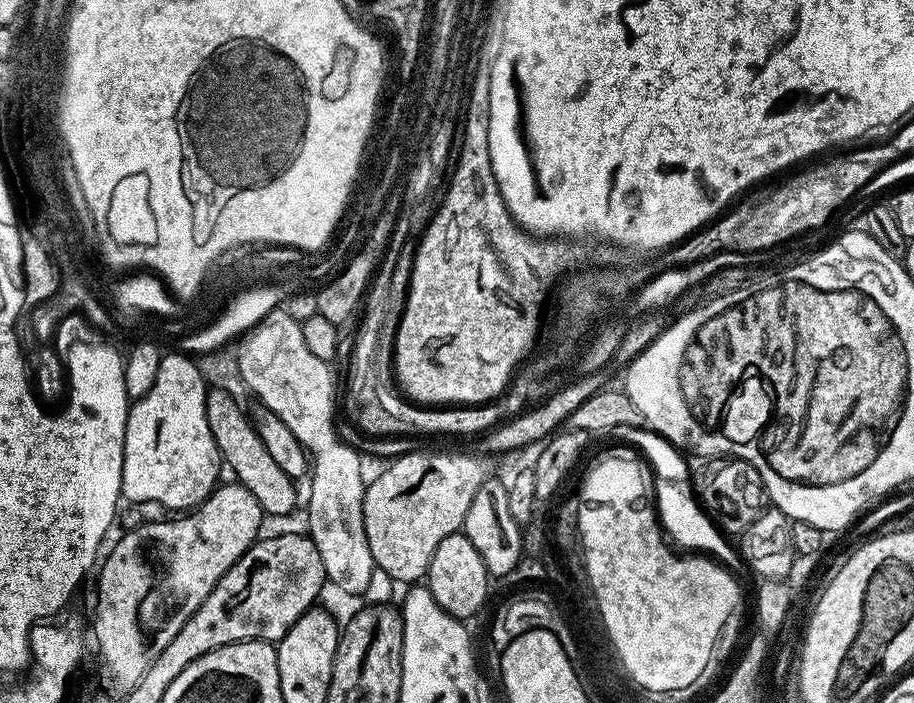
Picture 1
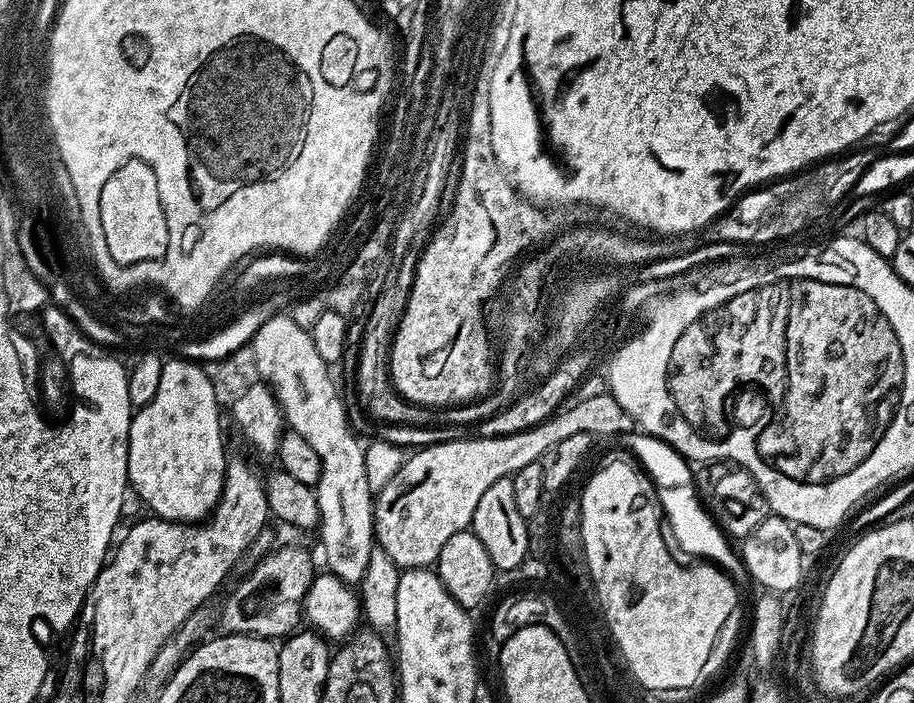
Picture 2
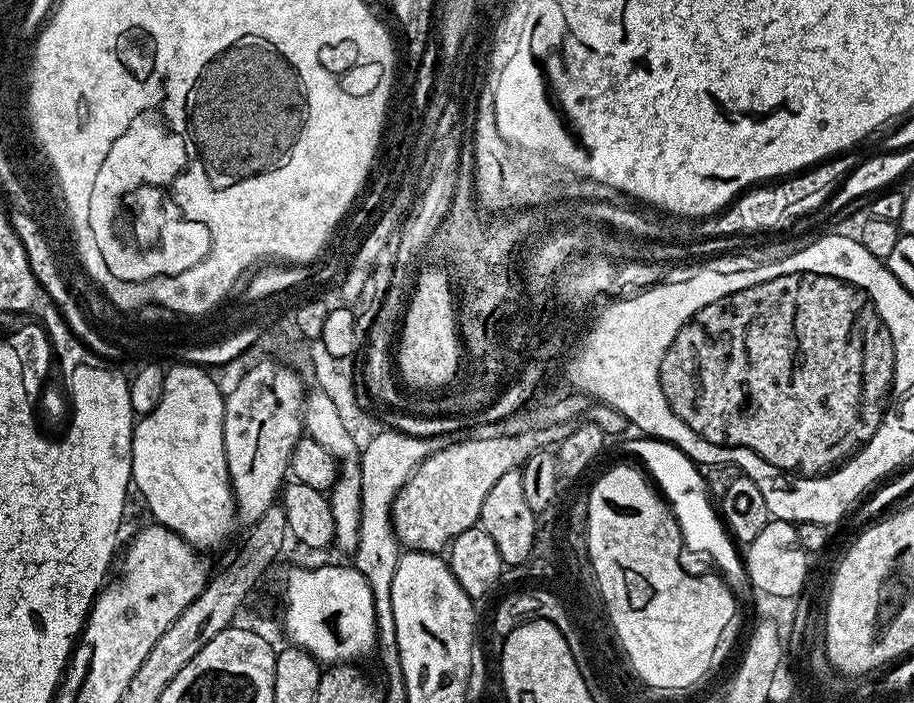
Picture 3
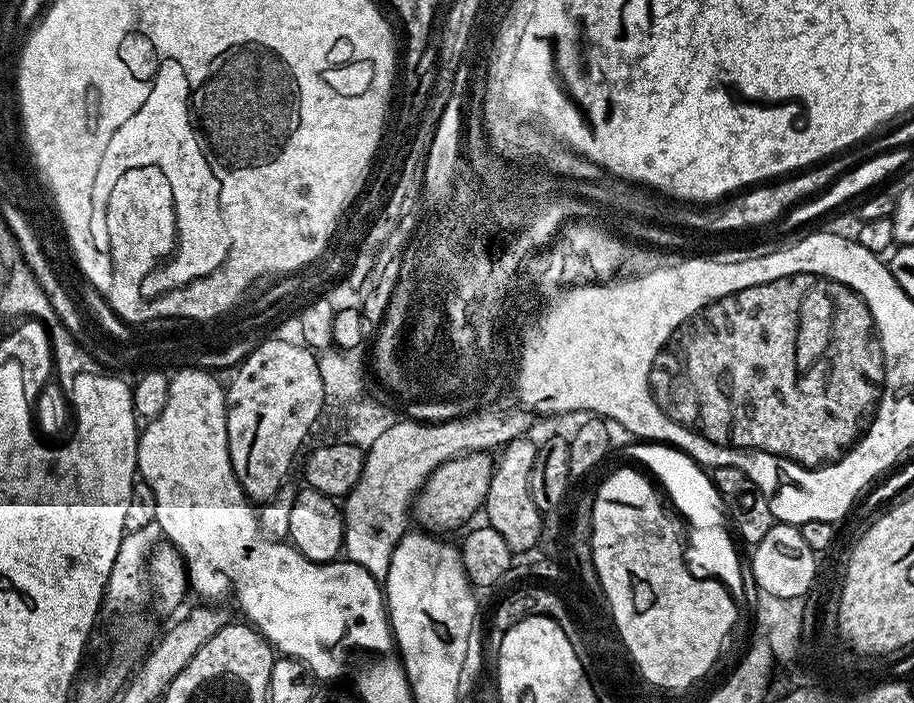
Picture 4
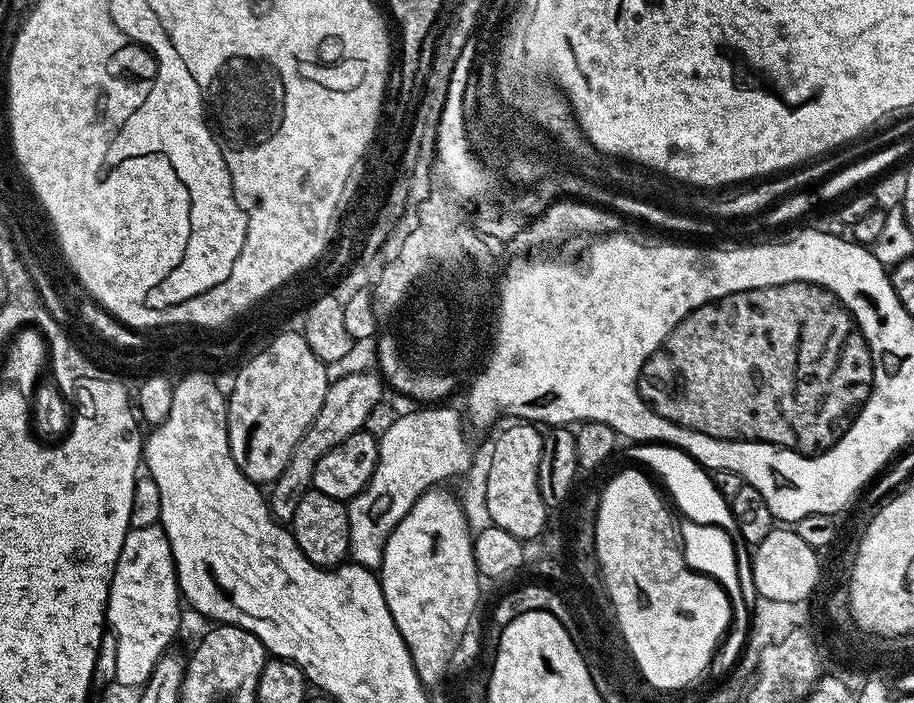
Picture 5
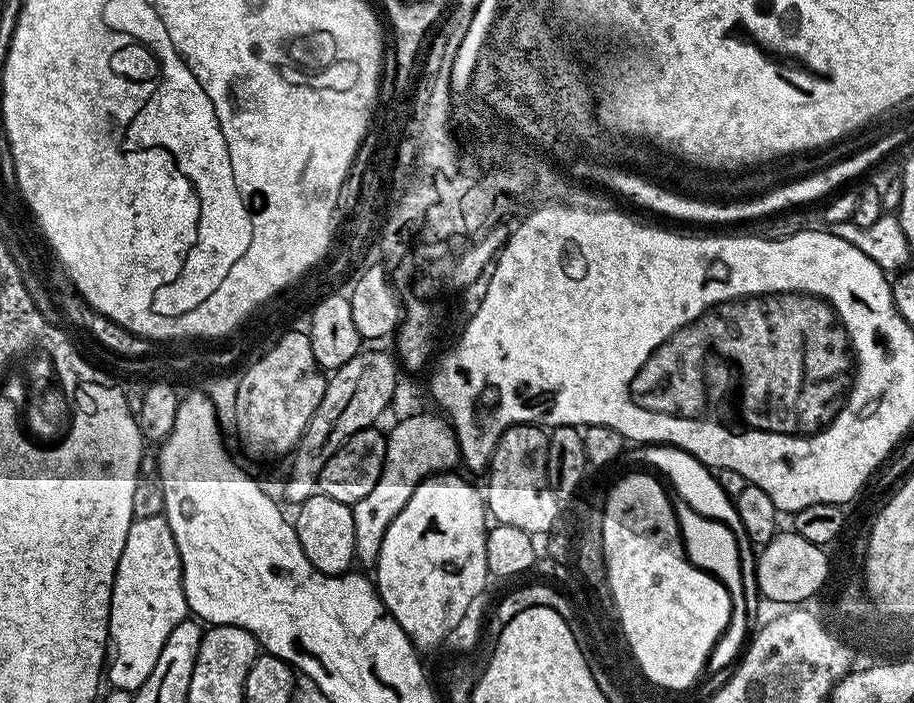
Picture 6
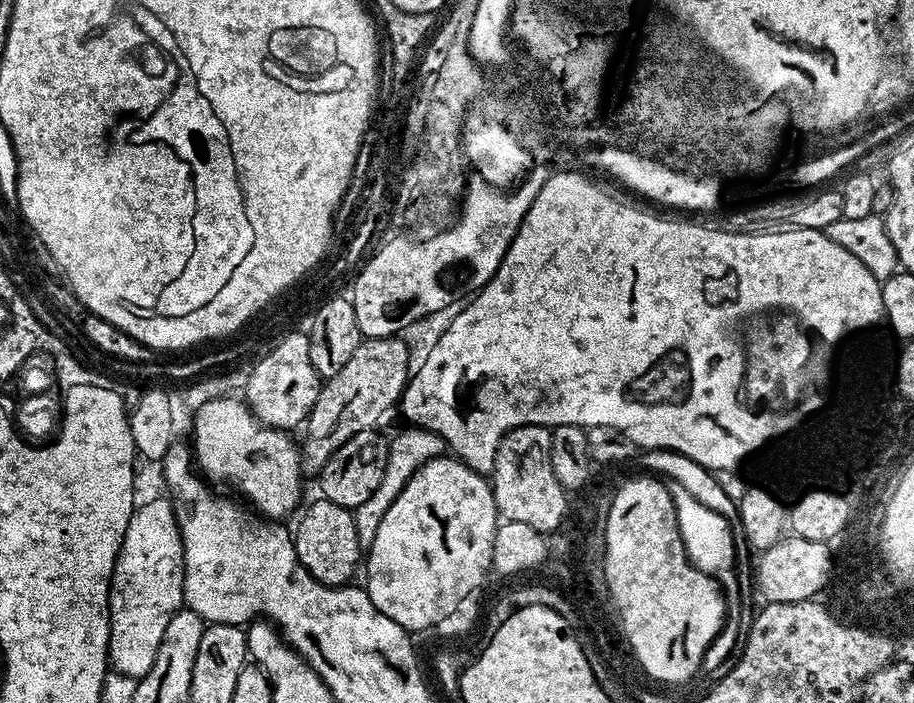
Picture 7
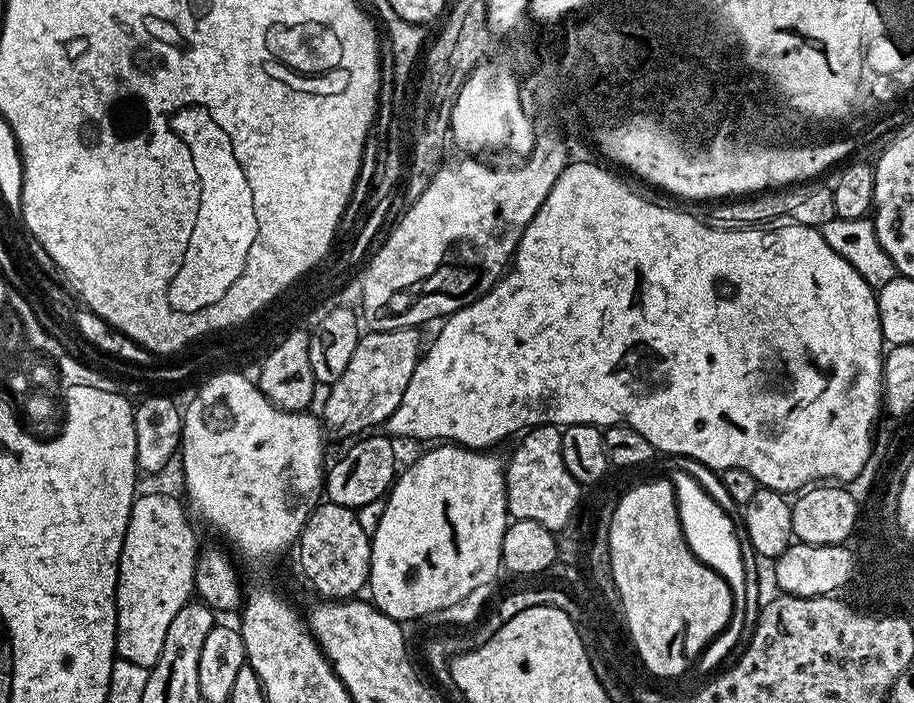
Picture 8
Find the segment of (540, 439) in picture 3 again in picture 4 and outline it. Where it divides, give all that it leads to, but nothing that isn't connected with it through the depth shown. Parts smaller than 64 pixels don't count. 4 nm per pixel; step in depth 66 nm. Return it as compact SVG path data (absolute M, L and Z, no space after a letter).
M468 452L440 464L414 497L414 520L420 523L417 525L433 534L448 534L444 532L451 528L463 529L469 523L467 520L481 511L493 467L493 457L487 452Z

